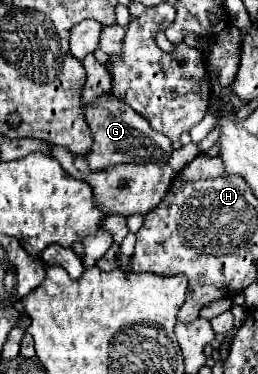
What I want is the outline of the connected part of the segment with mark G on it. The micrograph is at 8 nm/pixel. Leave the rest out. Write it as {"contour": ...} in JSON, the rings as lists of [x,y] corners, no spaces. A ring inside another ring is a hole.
{"contour":[[[111,92],[97,96],[91,104],[85,106],[85,120],[93,134],[93,146],[87,152],[87,162],[93,170],[101,170],[121,162],[167,164],[171,156],[171,140],[159,132],[153,132],[153,128],[149,128],[149,122],[143,116],[133,112],[133,108],[125,104],[125,100],[117,100],[117,96],[113,96]]]}

